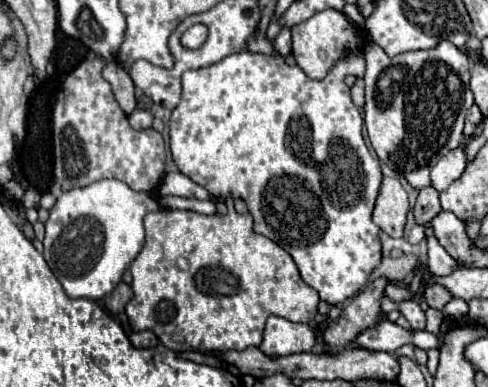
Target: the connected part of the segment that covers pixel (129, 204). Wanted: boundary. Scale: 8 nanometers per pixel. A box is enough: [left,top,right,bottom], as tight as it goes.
[43,180,159,300]

